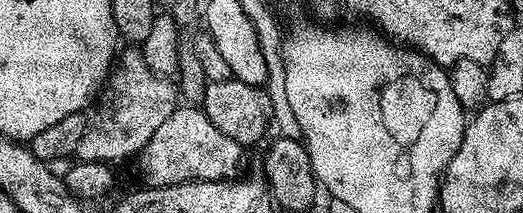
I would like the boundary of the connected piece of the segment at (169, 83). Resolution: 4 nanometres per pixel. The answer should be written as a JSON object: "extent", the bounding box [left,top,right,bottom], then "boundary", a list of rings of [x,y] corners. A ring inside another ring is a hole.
{"extent":[76,46,180,164],"boundary":[[[130,46],[125,50],[126,53],[123,51],[117,57],[100,99],[89,113],[86,133],[84,138],[80,138],[76,153],[78,160],[104,164],[122,160],[125,156],[133,157],[141,152],[148,138],[160,130],[164,118],[168,118],[179,103],[180,97],[173,79],[150,72],[148,63],[137,47]]]}

